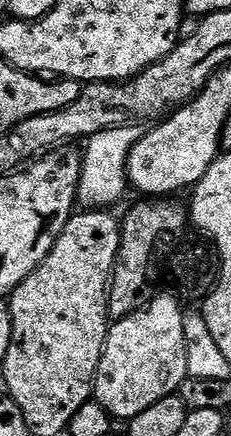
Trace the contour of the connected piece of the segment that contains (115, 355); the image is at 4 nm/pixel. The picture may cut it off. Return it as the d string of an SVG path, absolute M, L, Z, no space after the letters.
M160 293L150 303L132 310L132 315L119 319L107 328L107 340L95 374L94 402L100 403L112 420L136 419L149 405L157 405L165 397L176 394L189 376L186 367L185 311L179 308L180 300L171 293Z

